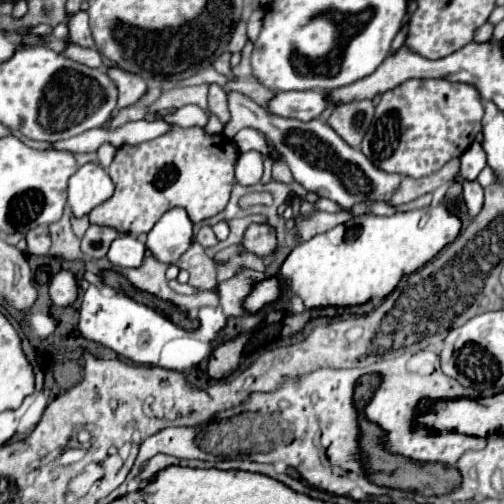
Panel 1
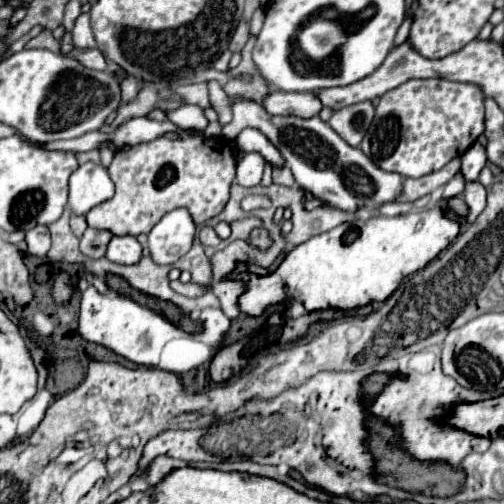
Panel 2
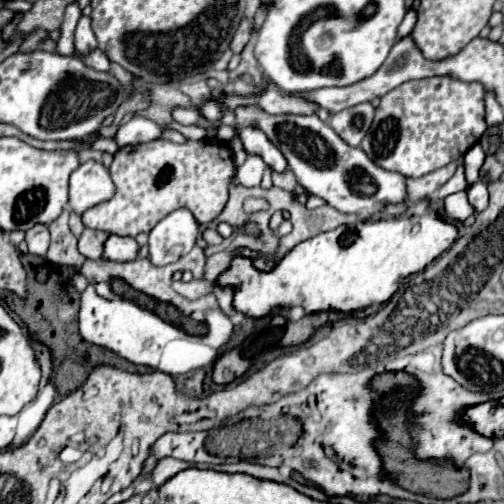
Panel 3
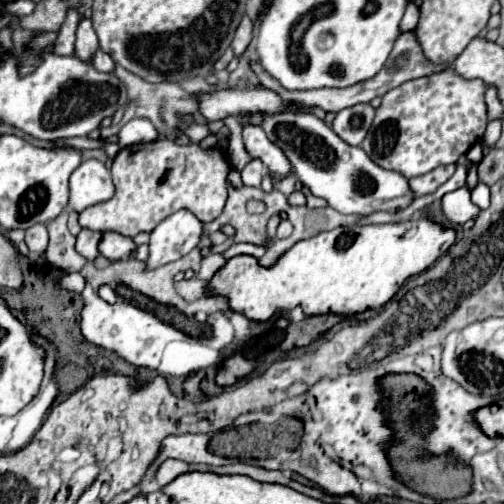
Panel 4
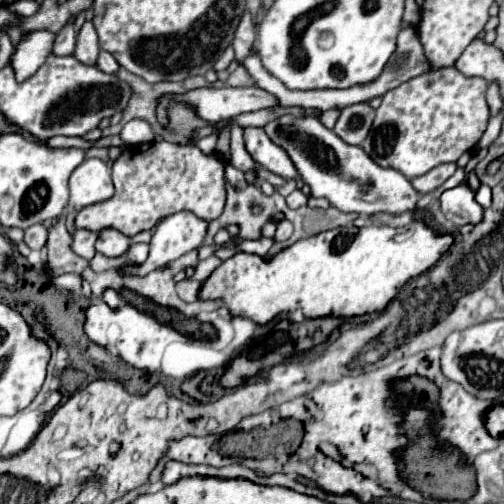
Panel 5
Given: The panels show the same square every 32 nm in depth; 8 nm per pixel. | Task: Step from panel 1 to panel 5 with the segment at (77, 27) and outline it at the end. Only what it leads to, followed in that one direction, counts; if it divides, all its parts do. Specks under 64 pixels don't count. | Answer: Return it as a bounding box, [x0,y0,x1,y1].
[74,22,100,66]

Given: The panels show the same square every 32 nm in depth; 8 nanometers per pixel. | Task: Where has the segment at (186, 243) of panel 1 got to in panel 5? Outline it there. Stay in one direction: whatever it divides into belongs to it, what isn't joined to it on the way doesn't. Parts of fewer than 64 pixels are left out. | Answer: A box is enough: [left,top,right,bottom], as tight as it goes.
[134,212,208,276]

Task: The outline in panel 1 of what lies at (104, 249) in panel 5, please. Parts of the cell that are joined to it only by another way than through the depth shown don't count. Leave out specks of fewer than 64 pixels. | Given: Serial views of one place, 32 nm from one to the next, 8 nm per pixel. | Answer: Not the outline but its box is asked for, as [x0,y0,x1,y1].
[106,234,146,268]

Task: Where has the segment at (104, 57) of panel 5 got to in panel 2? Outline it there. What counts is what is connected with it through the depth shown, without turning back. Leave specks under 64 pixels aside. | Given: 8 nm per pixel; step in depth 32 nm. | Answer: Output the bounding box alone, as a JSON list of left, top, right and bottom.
[70,48,106,70]

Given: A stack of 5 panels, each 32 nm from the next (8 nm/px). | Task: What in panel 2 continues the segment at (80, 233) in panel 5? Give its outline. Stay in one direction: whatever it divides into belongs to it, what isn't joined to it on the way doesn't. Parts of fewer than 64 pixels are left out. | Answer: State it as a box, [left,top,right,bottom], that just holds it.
[80,228,114,258]

